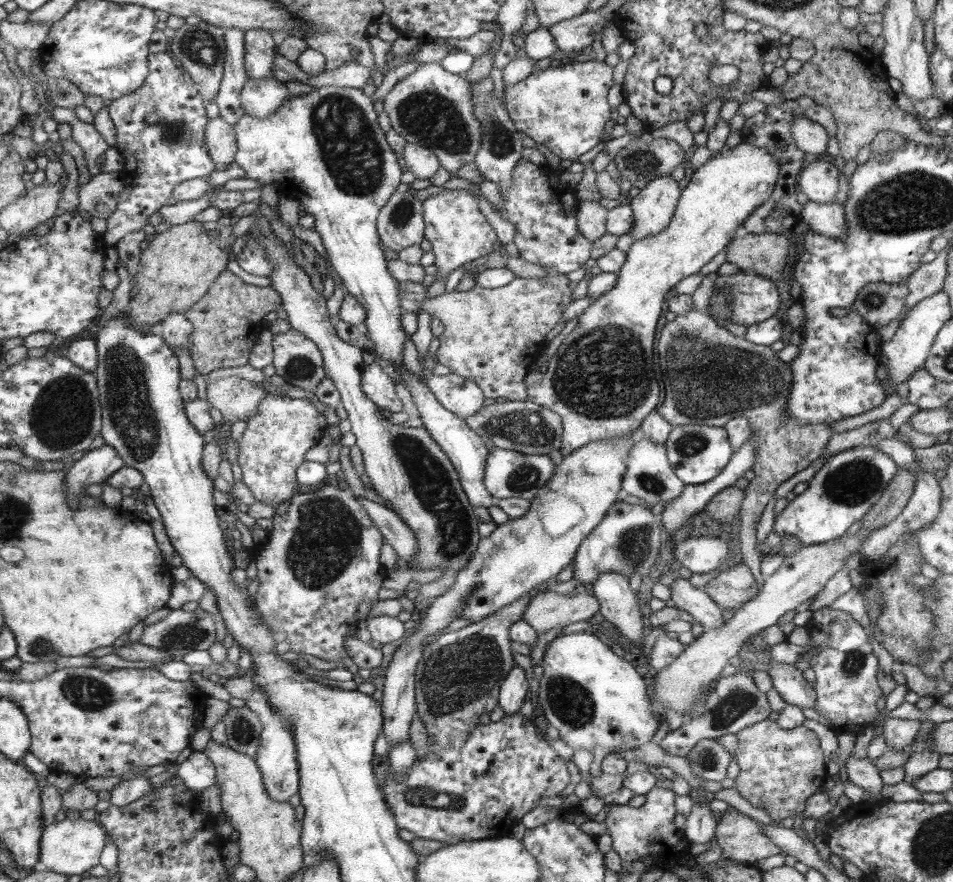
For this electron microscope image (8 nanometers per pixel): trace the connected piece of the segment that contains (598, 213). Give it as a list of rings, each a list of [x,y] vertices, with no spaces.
[[[588,200],[576,202],[576,220],[578,220],[578,230],[590,242],[598,240],[607,233],[606,215],[608,209],[599,202],[588,202]]]

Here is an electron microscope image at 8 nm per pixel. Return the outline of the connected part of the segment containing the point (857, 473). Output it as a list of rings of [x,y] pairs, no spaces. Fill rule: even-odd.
[[[858,446],[829,458],[802,493],[775,516],[773,531],[781,539],[796,537],[802,547],[836,541],[854,522],[861,520],[882,496],[884,488],[897,477],[897,463],[884,451]]]

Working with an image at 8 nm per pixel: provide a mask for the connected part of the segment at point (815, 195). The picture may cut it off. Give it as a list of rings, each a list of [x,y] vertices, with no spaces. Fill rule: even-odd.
[[[813,161],[799,172],[799,190],[817,204],[833,203],[838,194],[838,168],[834,164]]]

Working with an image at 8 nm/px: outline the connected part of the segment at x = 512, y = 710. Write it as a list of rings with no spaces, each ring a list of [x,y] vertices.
[[[516,664],[501,686],[500,701],[504,715],[510,716],[519,712],[520,706],[529,699],[528,684],[525,670]]]

